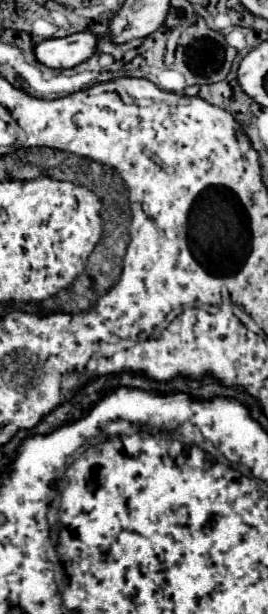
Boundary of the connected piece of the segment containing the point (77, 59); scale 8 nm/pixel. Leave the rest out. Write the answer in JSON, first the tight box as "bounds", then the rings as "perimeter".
{"bounds":[33,32,97,70],"perimeter":[[[79,32],[65,38],[43,40],[35,44],[33,52],[37,62],[53,70],[67,70],[91,58],[95,52],[95,42],[97,38],[91,32]]]}

